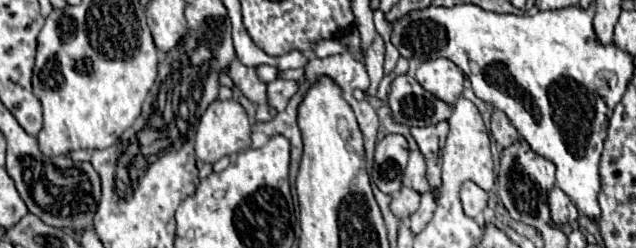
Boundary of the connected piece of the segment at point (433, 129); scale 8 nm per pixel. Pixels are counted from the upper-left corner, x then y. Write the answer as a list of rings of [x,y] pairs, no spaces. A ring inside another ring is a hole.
[[[440,121],[430,127],[410,127],[410,135],[418,143],[426,165],[428,165],[428,183],[430,187],[440,187],[440,151],[446,143],[446,135],[450,131],[448,121]]]

